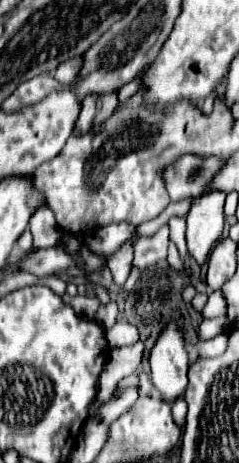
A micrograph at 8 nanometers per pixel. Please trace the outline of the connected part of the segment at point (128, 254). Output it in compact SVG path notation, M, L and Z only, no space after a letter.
M132 241L124 243L120 251L116 251L114 255L108 257L108 269L114 275L114 283L116 285L124 285L124 281L128 279L130 273L130 263L132 263Z

